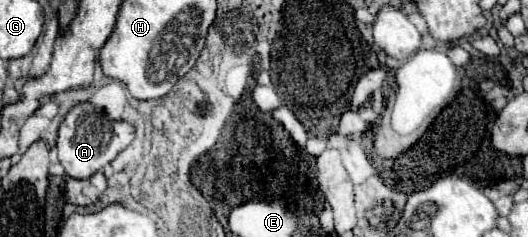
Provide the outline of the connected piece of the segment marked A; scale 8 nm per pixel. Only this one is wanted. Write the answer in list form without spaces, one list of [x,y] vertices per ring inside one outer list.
[[[90,102],[74,106],[64,118],[58,130],[58,158],[70,178],[88,180],[102,166],[110,164],[134,138],[134,128],[128,122],[112,122],[100,110],[96,110]]]

